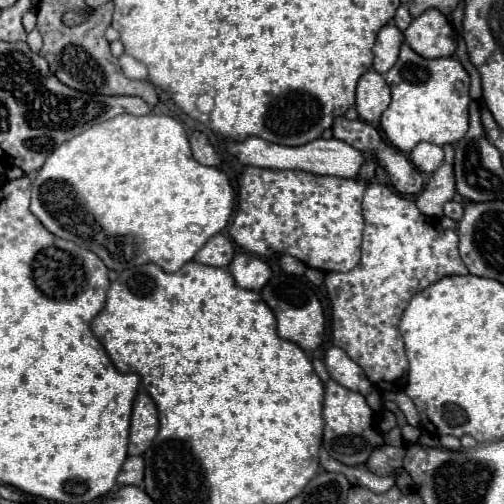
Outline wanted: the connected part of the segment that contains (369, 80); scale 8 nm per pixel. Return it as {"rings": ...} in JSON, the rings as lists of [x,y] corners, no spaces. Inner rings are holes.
{"rings":[[[369,69],[357,83],[357,113],[367,123],[377,123],[391,101],[389,85],[381,73]]]}

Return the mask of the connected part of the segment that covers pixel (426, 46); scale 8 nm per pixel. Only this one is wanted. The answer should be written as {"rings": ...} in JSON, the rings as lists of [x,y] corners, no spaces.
{"rings":[[[427,9],[423,15],[413,19],[403,35],[409,47],[425,59],[453,57],[457,49],[453,27],[437,9]]]}

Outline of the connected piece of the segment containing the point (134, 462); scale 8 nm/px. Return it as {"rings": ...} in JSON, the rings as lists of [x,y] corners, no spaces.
{"rings":[[[127,457],[119,475],[117,475],[117,483],[119,485],[135,485],[141,487],[143,483],[143,457]]]}

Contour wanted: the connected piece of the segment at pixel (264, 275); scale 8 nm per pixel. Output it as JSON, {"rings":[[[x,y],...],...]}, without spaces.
{"rings":[[[239,253],[229,265],[235,283],[243,289],[259,291],[271,277],[271,267],[253,253]]]}

